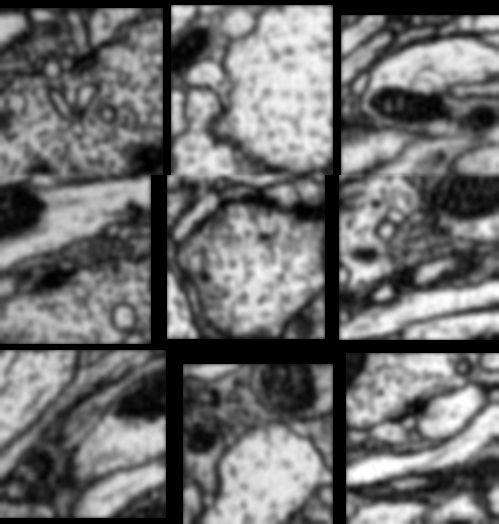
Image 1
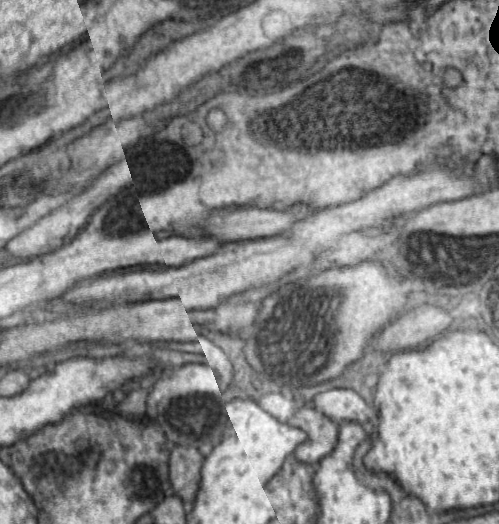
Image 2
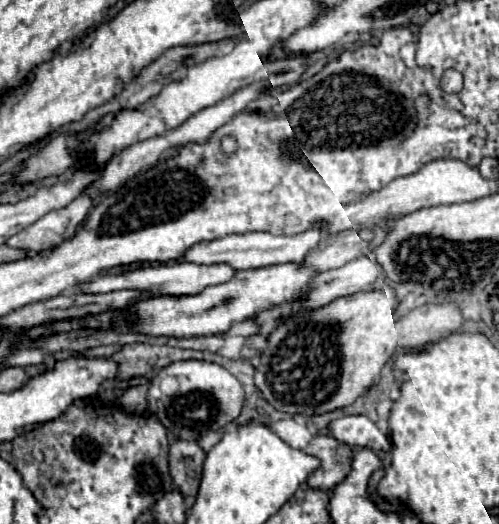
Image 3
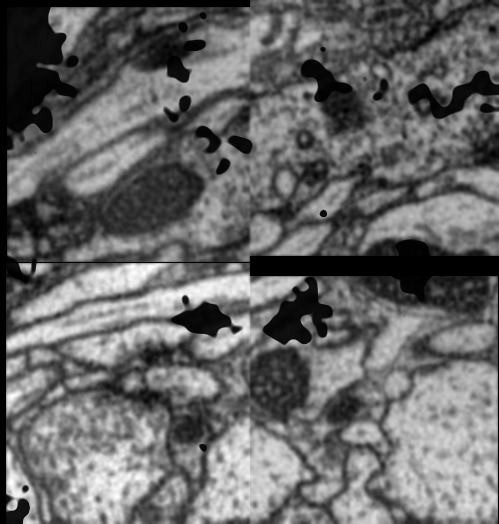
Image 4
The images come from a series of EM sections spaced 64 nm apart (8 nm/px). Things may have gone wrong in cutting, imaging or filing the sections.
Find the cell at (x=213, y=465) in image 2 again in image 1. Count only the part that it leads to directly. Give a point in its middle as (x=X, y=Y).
(x=266, y=478)

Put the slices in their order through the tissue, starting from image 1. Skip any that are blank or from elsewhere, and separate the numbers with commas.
1, 4, 3, 2

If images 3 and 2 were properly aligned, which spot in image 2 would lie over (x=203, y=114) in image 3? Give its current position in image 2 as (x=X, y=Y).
(x=191, y=87)

